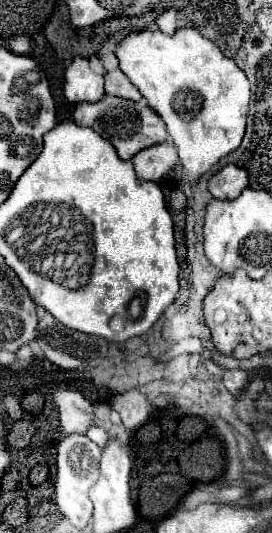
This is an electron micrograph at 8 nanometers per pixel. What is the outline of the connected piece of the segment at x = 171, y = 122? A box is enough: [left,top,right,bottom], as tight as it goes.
[115,28,249,188]

